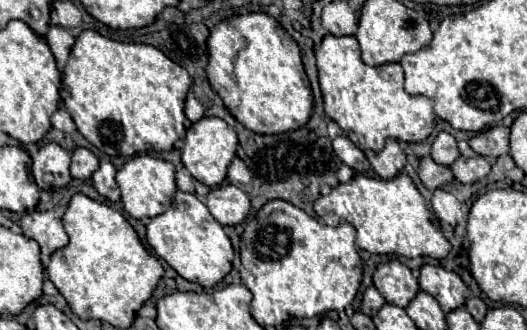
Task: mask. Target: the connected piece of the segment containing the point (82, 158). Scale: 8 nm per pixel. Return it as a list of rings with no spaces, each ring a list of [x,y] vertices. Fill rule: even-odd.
[[[76,148],[72,154],[72,166],[70,166],[70,174],[74,178],[86,180],[92,176],[92,172],[96,172],[98,168],[98,158],[94,152],[90,152],[88,148]]]

